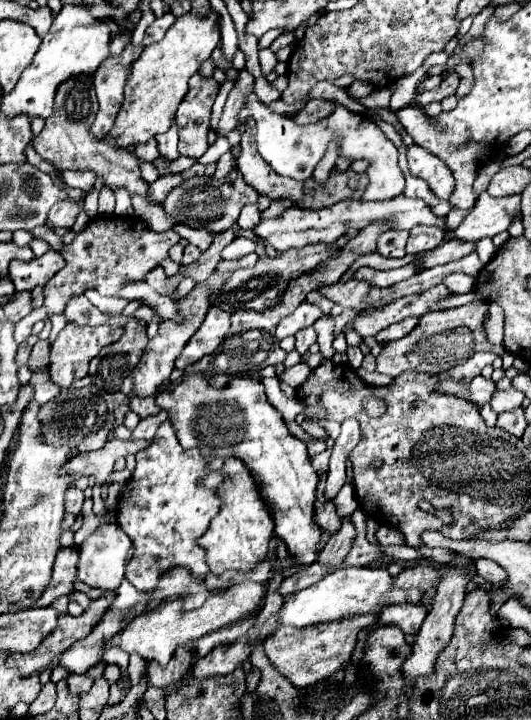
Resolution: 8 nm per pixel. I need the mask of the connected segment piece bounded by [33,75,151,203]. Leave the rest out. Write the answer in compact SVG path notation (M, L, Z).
M91 75L69 79L61 85L63 95L55 95L55 109L53 115L47 119L43 131L33 139L35 151L47 161L53 163L57 169L77 169L77 171L93 171L97 177L103 179L103 185L111 191L127 189L129 195L139 195L151 203L149 197L149 183L141 177L141 169L137 157L129 151L115 151L111 145L105 145L97 139L89 127L97 115L99 103L93 91Z

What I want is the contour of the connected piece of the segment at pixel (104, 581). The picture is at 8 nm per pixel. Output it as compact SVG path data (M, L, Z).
M117 523L101 525L91 537L87 537L79 547L79 565L77 565L77 579L89 587L97 587L103 591L113 591L125 579L127 567L127 551L131 547L131 539L127 533L121 531Z

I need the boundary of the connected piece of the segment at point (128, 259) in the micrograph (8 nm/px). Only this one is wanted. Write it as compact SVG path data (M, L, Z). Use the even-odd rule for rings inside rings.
M97 217L89 223L73 243L65 245L61 255L65 257L65 267L45 285L45 309L49 315L59 315L69 297L85 293L85 289L97 289L103 295L117 295L125 281L143 281L143 277L161 265L169 257L169 247L179 243L179 235L171 229L165 233L151 231L143 221L135 217Z

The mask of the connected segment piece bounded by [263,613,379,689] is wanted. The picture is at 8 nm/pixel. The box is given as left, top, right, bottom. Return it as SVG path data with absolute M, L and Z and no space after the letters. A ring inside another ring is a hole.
M369 613L369 615L359 615L353 619L337 621L337 623L325 623L325 625L311 625L311 627L279 627L275 635L271 635L265 643L265 655L269 657L271 665L287 677L297 689L305 689L309 685L315 685L319 679L325 679L333 675L335 671L343 669L345 663L351 661L355 643L357 643L357 633L363 627L369 627L377 623L379 613Z

